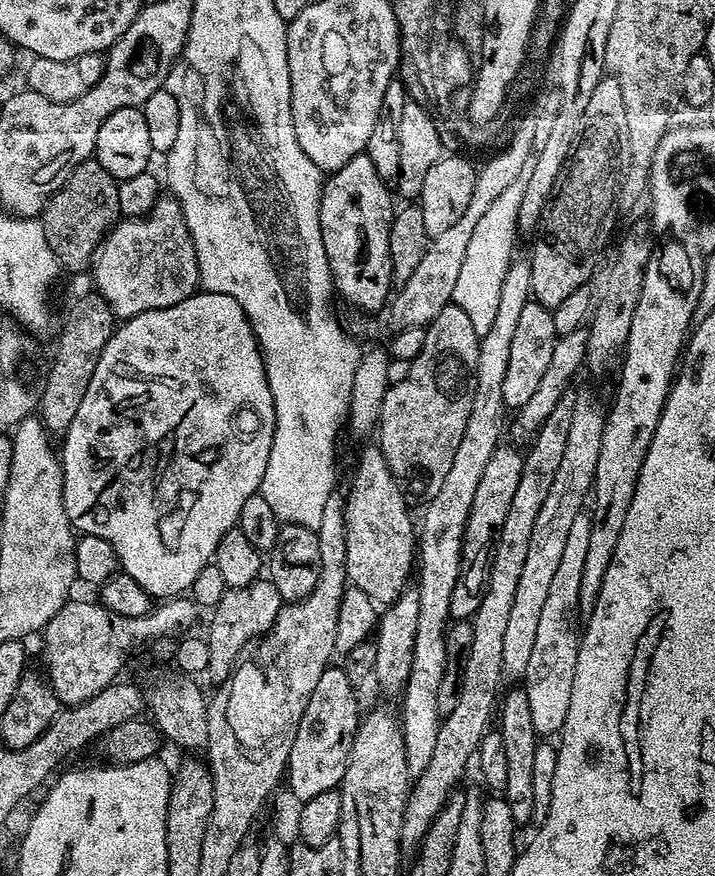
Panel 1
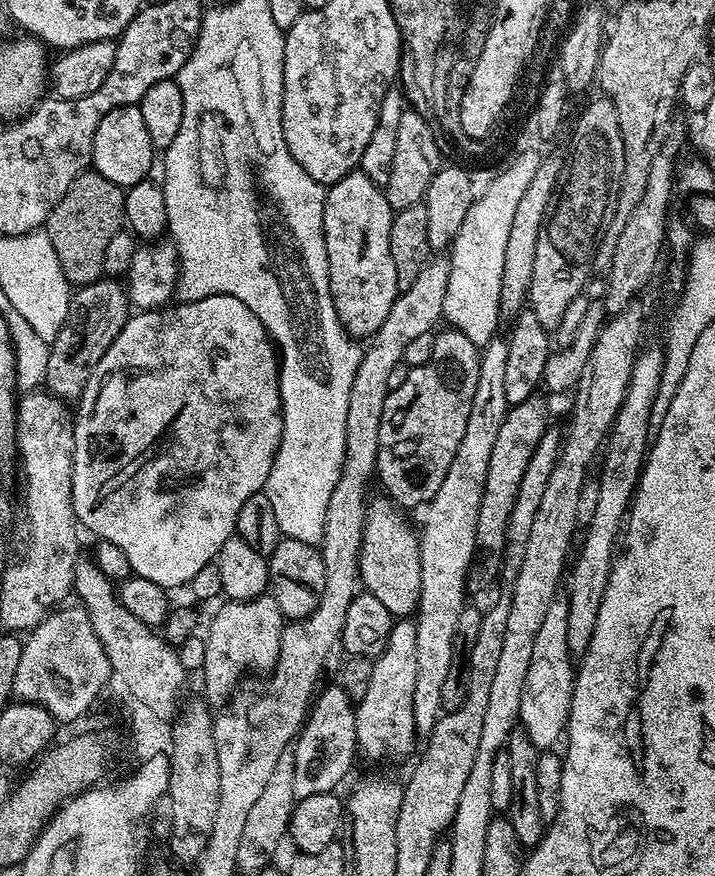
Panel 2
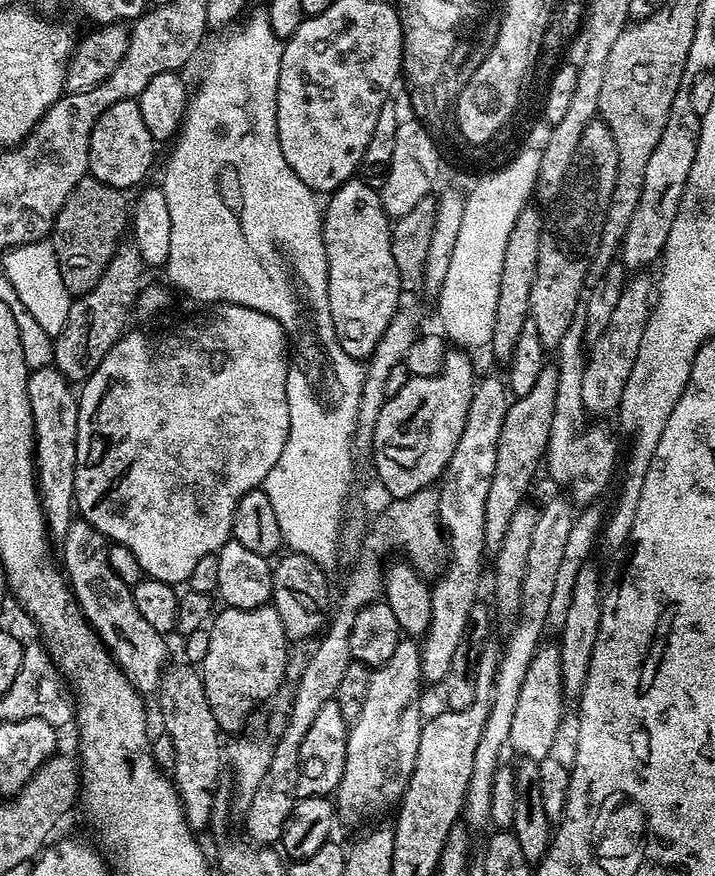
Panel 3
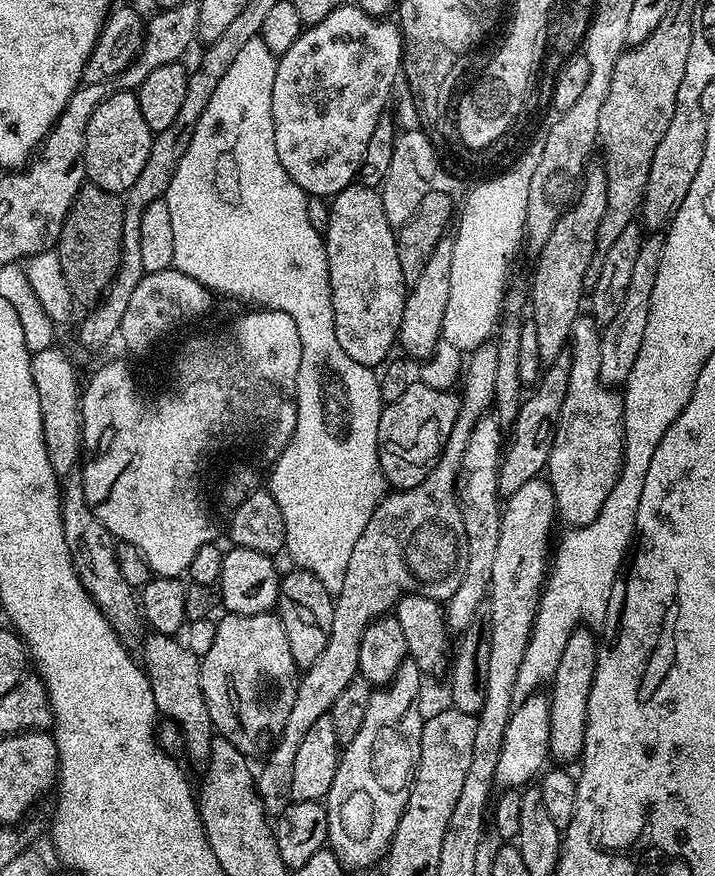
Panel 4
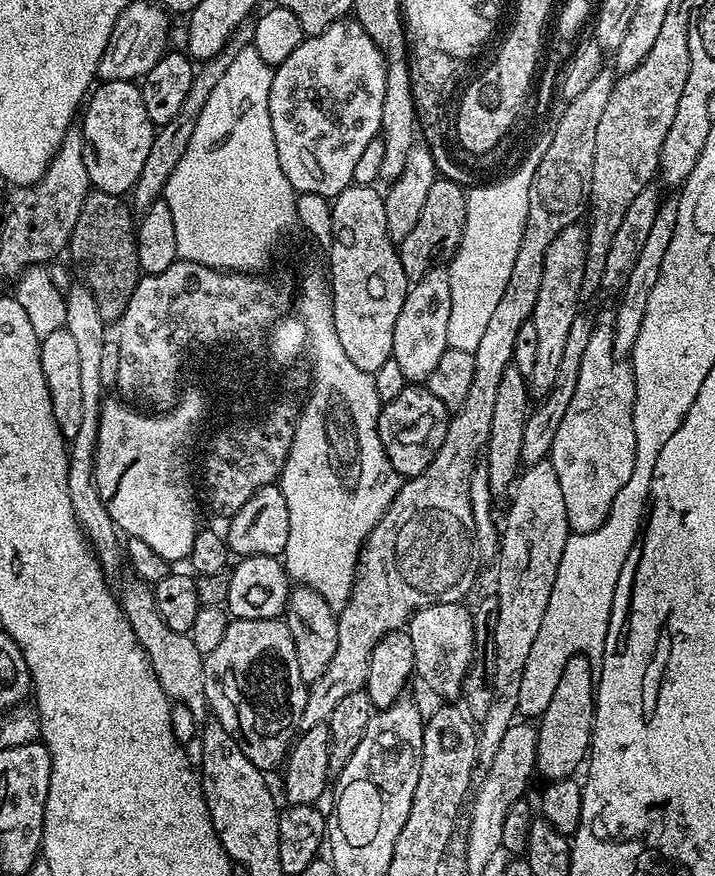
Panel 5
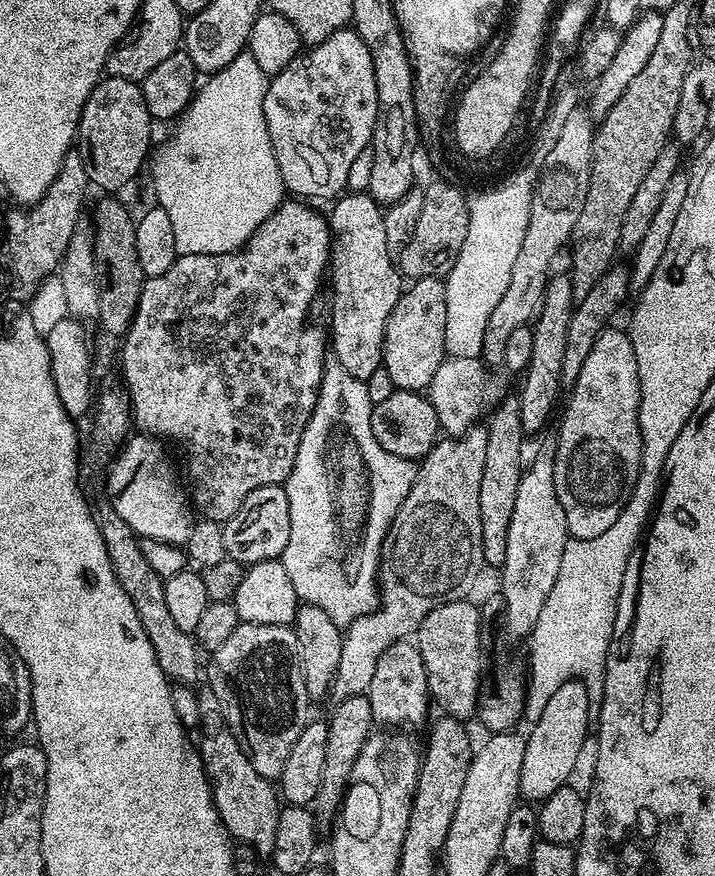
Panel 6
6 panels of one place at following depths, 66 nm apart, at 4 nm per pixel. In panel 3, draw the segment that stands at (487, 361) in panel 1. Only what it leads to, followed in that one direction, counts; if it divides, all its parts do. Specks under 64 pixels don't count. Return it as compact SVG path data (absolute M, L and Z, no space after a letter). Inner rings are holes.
M481 375L470 398L470 410L466 414L466 426L462 426L462 438L454 446L454 454L439 483L440 526L448 542L448 566L431 585L430 626L422 637L420 657L421 677L425 681L442 682L450 670L454 649L462 642L462 630L466 630L466 618L470 618L470 606L481 595L480 571L484 568L486 553L486 498L490 495L490 482L494 478L494 461L498 458L498 434L502 434L502 422L506 422L506 410L510 403L508 385L496 376Z

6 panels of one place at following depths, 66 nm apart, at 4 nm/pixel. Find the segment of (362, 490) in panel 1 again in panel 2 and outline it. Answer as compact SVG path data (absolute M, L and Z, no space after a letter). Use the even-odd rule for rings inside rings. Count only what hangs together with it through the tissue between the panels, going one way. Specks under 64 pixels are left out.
M390 498L384 500L373 499L368 505L368 516L364 519L364 533L360 546L360 582L361 585L386 610L390 610L393 618L408 618L419 609L420 591L422 590L422 562L420 561L420 538L417 529L408 525L408 520L403 511Z

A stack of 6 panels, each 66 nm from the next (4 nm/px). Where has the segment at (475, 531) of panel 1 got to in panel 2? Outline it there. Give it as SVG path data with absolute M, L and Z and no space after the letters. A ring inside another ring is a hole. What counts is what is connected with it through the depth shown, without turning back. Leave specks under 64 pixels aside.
M543 395L526 398L526 402L511 405L498 430L494 450L490 454L490 466L486 469L486 486L482 490L482 506L478 506L478 530L476 531L476 554L472 568L468 572L467 591L480 592L495 576L502 564L502 557L508 543L510 514L514 514L514 500L518 498L518 488L526 474L526 466L542 434L550 427L548 408L544 405Z

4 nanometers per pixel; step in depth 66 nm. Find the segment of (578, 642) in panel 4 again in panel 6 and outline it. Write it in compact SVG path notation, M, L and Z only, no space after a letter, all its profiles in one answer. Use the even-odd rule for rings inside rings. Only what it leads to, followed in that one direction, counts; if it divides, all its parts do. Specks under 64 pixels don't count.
M580 680L564 682L550 702L542 710L540 717L531 725L532 733L527 733L524 745L526 758L522 760L522 782L520 794L525 801L543 802L554 790L565 787L580 760L580 751L584 748L584 739L589 739L588 708L590 701L586 686Z

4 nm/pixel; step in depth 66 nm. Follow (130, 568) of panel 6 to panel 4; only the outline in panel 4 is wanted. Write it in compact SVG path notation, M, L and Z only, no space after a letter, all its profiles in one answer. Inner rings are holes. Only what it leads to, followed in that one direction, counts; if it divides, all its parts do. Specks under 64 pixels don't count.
M155 631L149 635L145 635L142 640L142 667L148 674L156 711L161 717L173 720L181 727L187 759L207 761L214 739L214 729L210 722L210 710L206 710L206 698L202 694L201 657L195 656L187 643L180 641L179 644L176 636L164 636Z

